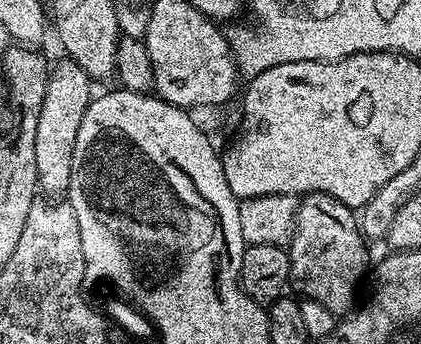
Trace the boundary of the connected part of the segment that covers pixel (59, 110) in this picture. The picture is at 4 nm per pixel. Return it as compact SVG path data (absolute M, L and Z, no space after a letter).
M69 59L51 70L48 88L40 109L40 123L36 126L36 175L38 188L47 198L58 199L69 194L72 179L72 151L76 151L76 134L80 131L80 119L92 100L91 78Z

